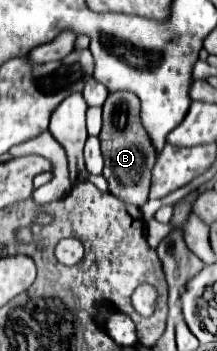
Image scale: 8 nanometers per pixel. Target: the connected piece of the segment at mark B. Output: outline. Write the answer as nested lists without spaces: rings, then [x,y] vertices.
[[[129,91],[111,93],[103,105],[103,129],[101,129],[101,149],[105,157],[103,177],[109,183],[109,193],[117,199],[141,207],[147,203],[151,169],[155,165],[157,153],[151,145],[147,131],[139,121],[139,99]]]

